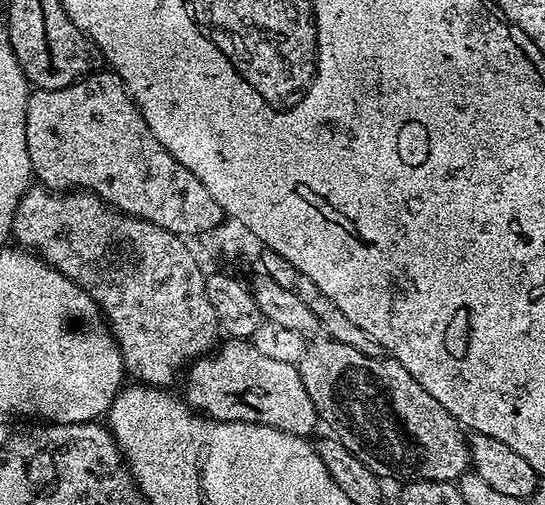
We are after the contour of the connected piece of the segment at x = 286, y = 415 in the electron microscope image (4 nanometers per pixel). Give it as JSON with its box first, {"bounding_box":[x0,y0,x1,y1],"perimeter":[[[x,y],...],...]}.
{"bounding_box":[184,339,318,437],"perimeter":[[[228,339],[215,351],[191,362],[186,369],[188,382],[184,385],[188,392],[187,404],[195,409],[197,414],[211,417],[213,421],[249,421],[299,437],[312,435],[316,425],[318,426],[318,418],[314,403],[310,403],[310,395],[306,395],[306,386],[302,384],[299,368],[293,362],[291,365],[288,361],[279,361],[278,358],[255,349],[252,344],[248,339]]]}

